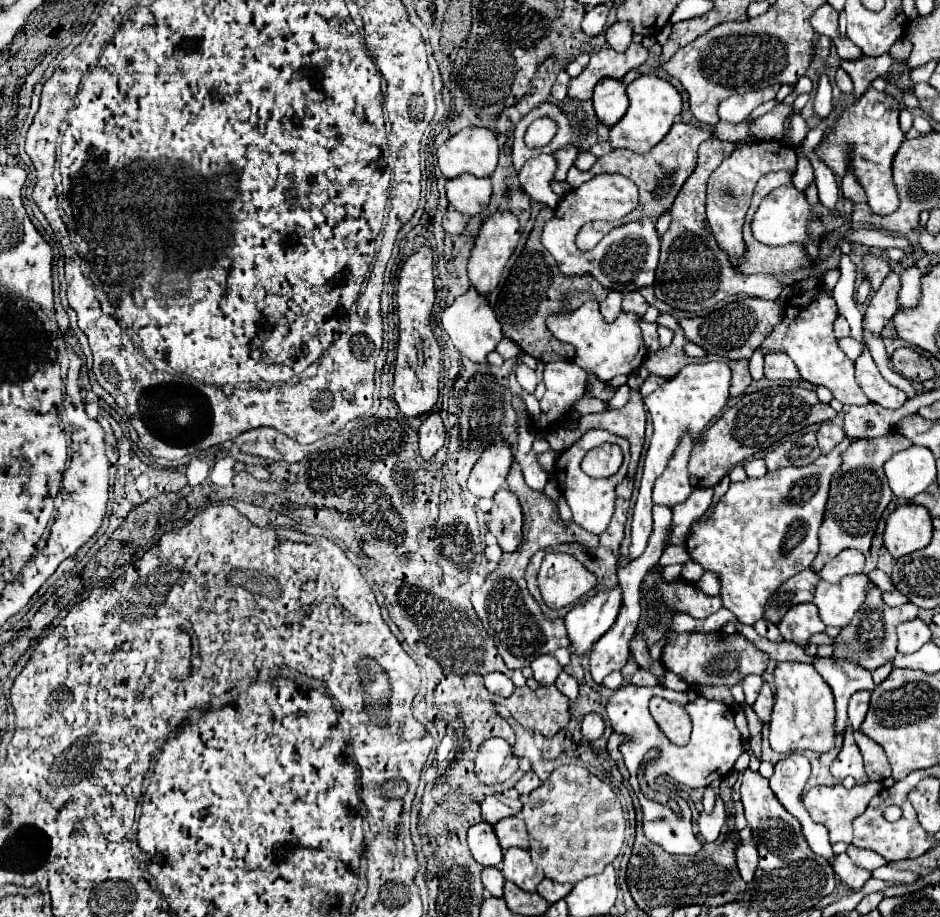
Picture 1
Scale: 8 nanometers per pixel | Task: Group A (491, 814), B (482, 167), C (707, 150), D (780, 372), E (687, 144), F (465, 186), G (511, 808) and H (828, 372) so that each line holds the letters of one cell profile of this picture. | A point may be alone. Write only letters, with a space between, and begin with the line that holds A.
A G
B
C
D
E
F
H

